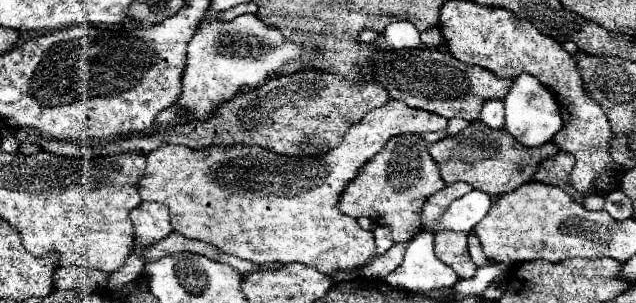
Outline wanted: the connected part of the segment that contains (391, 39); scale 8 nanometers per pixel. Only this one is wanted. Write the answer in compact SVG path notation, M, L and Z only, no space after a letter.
M394 21L384 29L384 39L390 49L406 49L420 45L420 31L410 21Z

